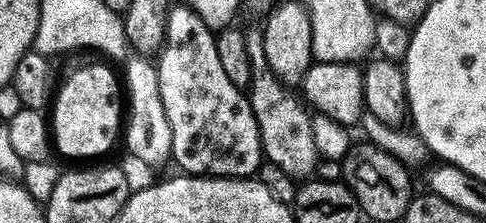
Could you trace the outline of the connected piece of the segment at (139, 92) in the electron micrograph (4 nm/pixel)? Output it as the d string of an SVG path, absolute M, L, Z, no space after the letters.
M131 54L126 57L125 63L127 63L127 80L125 76L125 140L127 136L127 148L143 164L167 162L171 157L171 135L169 134L169 118L165 118L165 106L161 106L159 69L156 61L143 54Z

